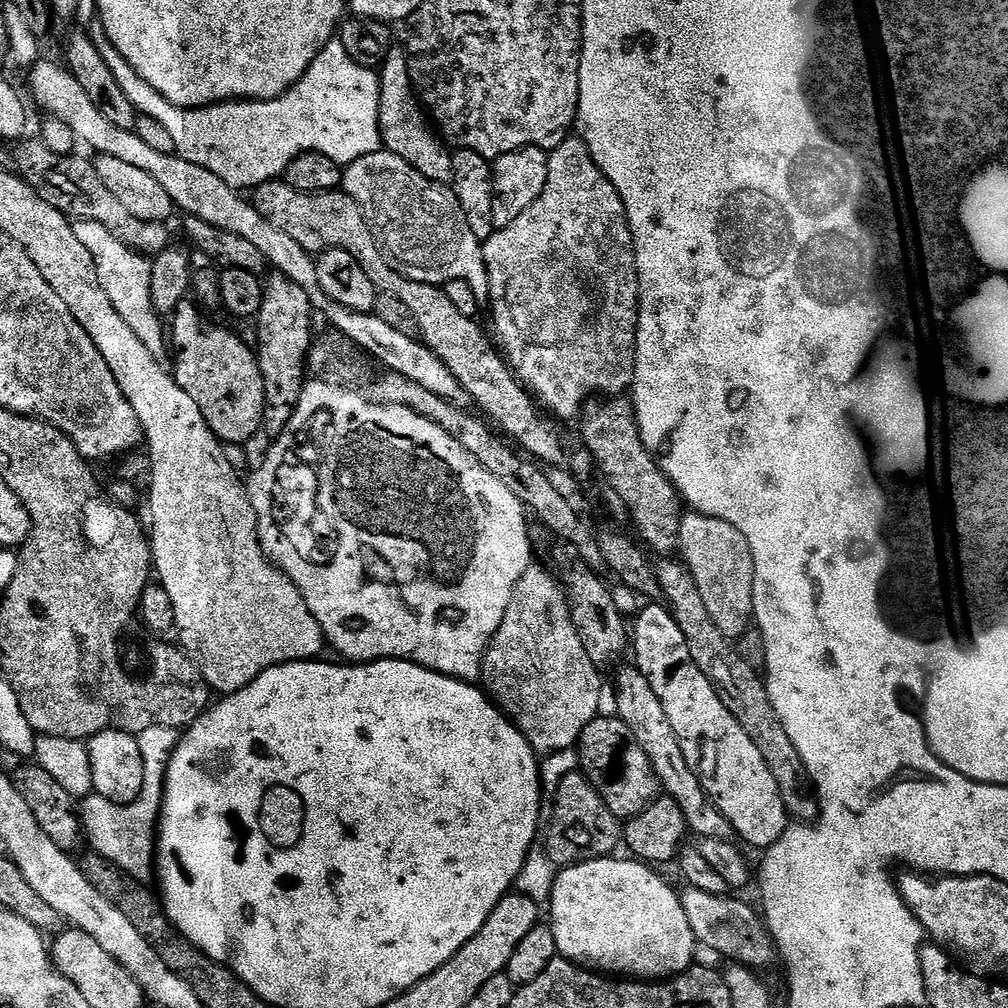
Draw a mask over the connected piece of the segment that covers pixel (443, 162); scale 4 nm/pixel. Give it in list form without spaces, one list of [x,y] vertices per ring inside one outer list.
[[[393,46],[388,49],[386,58],[378,69],[378,75],[380,78],[378,122],[380,123],[380,138],[383,147],[387,151],[398,154],[398,158],[402,158],[402,162],[406,162],[414,170],[418,170],[418,174],[422,174],[427,180],[444,182],[446,179],[445,181],[447,181],[452,176],[452,157],[449,149],[441,143],[437,133],[430,127],[429,121],[412,91],[412,83],[408,77],[408,57],[405,56],[403,47]]]

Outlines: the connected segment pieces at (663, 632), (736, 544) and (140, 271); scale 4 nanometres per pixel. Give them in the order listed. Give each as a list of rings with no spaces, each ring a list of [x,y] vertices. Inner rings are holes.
[[[656,602],[645,603],[648,605],[637,614],[636,625],[630,628],[630,648],[636,651],[635,667],[650,682],[686,762],[730,822],[733,833],[759,850],[767,850],[790,826],[774,774],[762,762],[762,754],[758,754],[758,746],[750,742],[746,730],[726,710],[701,665],[692,664],[694,652],[688,649],[684,632],[667,612],[669,609],[663,603],[652,603]]]
[[[689,511],[681,515],[678,527],[678,553],[695,584],[695,595],[704,603],[704,612],[724,636],[739,638],[750,624],[752,578],[750,557],[740,532],[713,516]]]
[[[75,221],[72,230],[76,240],[84,246],[86,252],[91,256],[99,290],[104,293],[107,301],[118,316],[122,318],[126,326],[150,350],[151,356],[158,363],[165,365],[167,356],[169,359],[170,350],[166,343],[165,331],[164,334],[162,332],[161,317],[154,312],[152,299],[150,298],[151,261],[145,255],[118,243],[101,223]]]

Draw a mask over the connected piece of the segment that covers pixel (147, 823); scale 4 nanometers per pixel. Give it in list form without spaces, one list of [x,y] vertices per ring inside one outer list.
[[[88,798],[78,808],[78,824],[86,844],[92,847],[89,849],[141,882],[148,882],[154,876],[159,817],[160,804],[147,798],[133,804],[111,804],[109,800]]]

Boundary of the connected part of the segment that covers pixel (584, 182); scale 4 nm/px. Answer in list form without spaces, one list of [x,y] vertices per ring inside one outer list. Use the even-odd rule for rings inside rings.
[[[565,138],[565,140],[557,144],[555,148],[551,149],[550,155],[548,156],[548,167],[544,173],[544,189],[540,191],[540,196],[537,197],[534,203],[530,205],[526,210],[522,210],[522,214],[518,214],[518,218],[514,218],[514,222],[510,222],[510,226],[501,228],[493,231],[491,235],[487,237],[488,241],[482,244],[482,253],[484,256],[484,269],[488,272],[489,278],[489,294],[487,303],[492,304],[492,316],[496,319],[496,328],[500,331],[500,344],[499,347],[502,349],[503,355],[506,357],[507,363],[510,365],[512,372],[514,373],[517,381],[531,395],[534,397],[535,403],[541,408],[544,407],[546,411],[553,412],[560,420],[572,420],[581,415],[582,409],[585,407],[586,402],[591,401],[593,398],[616,398],[621,394],[620,391],[627,389],[632,383],[632,354],[636,347],[636,314],[638,311],[638,288],[634,283],[633,277],[630,275],[630,268],[624,265],[624,260],[620,257],[620,240],[616,237],[616,216],[618,220],[618,213],[621,211],[620,196],[617,192],[612,189],[612,184],[605,179],[604,175],[601,174],[600,169],[597,168],[596,164],[593,163],[591,156],[588,155],[583,143],[576,138]]]

